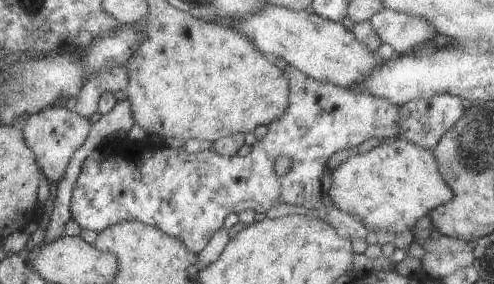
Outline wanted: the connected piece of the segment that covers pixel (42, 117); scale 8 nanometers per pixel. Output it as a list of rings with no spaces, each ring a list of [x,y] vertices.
[[[56,106],[39,111],[21,125],[25,144],[34,152],[42,174],[50,184],[58,182],[64,175],[74,152],[87,140],[90,126],[94,119],[86,119],[66,107]]]

